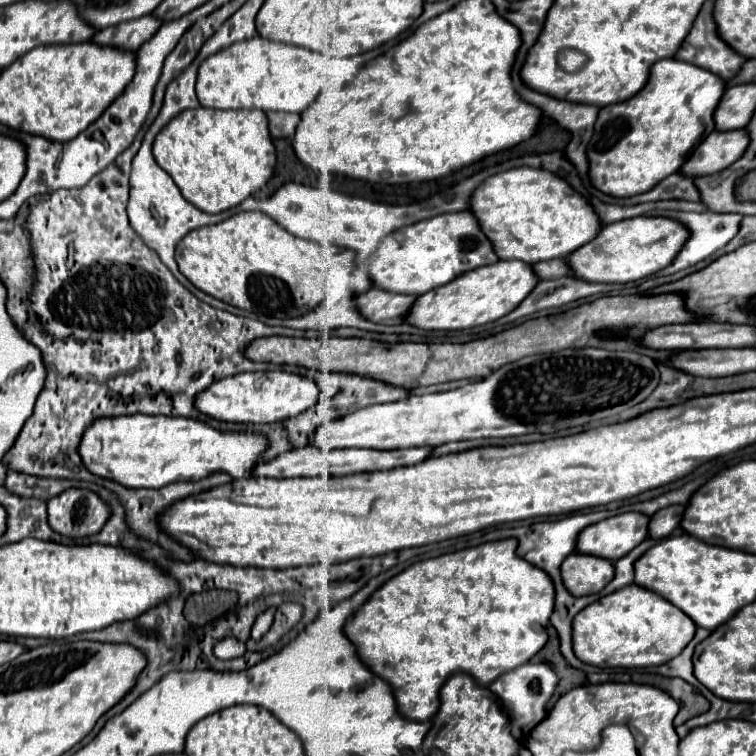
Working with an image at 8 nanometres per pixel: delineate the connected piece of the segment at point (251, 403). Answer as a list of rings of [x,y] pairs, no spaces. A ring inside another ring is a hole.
[[[257,371],[239,373],[221,381],[215,381],[207,391],[195,397],[195,407],[199,413],[227,423],[275,423],[303,413],[313,407],[325,395],[323,387],[307,377],[287,373],[287,371]]]

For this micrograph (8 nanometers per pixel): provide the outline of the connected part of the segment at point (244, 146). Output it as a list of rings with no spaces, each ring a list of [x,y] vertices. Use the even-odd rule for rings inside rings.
[[[187,109],[169,121],[153,141],[153,157],[157,165],[171,175],[183,197],[205,213],[221,213],[247,199],[253,191],[263,187],[275,165],[275,147],[271,143],[267,117],[259,109]]]

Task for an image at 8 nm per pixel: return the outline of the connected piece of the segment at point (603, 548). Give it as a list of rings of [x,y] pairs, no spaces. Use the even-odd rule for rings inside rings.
[[[621,513],[585,527],[575,551],[617,561],[647,537],[649,517],[643,513]]]

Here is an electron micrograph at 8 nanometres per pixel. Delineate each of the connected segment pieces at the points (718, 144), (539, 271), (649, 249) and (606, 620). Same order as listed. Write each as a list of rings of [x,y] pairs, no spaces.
[[[745,129],[737,131],[713,131],[709,133],[691,153],[691,157],[679,169],[687,177],[703,177],[723,171],[727,165],[735,163],[747,149]]]
[[[551,259],[551,261],[543,261],[543,263],[533,263],[531,269],[535,271],[535,275],[539,279],[559,279],[569,275],[569,267],[563,259]]]
[[[633,217],[603,225],[593,241],[567,257],[571,273],[589,283],[629,283],[667,267],[689,239],[689,231],[667,217]]]
[[[627,585],[585,607],[573,623],[575,655],[595,667],[655,667],[677,657],[695,635],[695,623],[663,597],[639,587]]]

